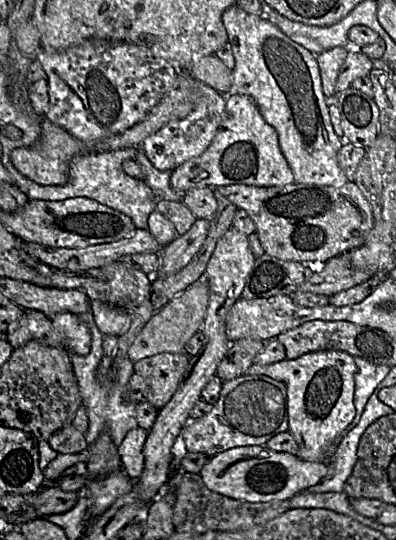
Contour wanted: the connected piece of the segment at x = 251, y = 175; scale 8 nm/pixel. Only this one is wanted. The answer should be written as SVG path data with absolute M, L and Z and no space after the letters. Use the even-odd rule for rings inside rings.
M245 94L226 95L225 110L208 148L171 172L170 185L185 194L192 188L220 188L232 184L284 187L294 183L293 172L281 151L277 131L262 117L255 101Z

